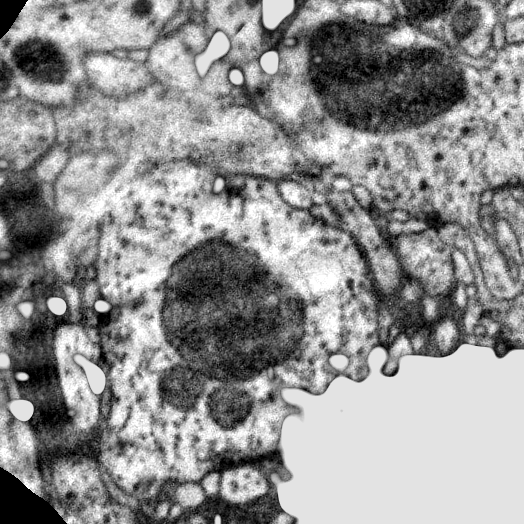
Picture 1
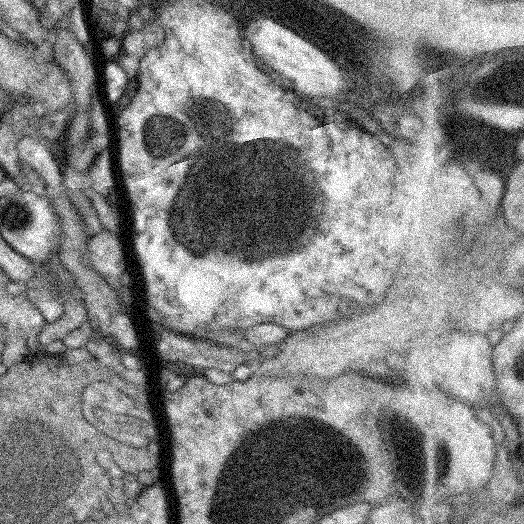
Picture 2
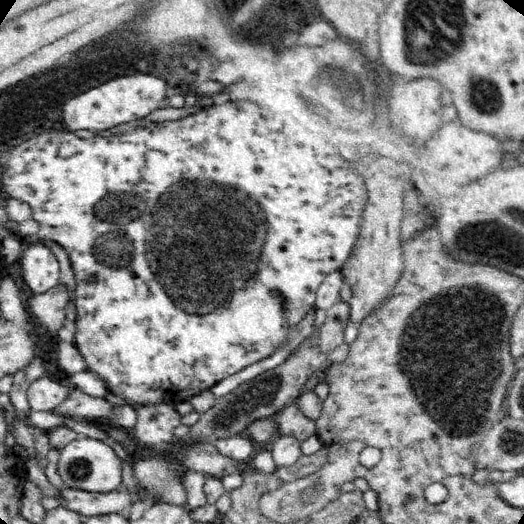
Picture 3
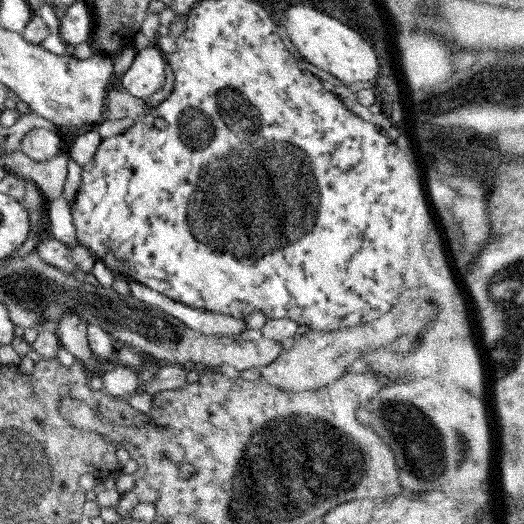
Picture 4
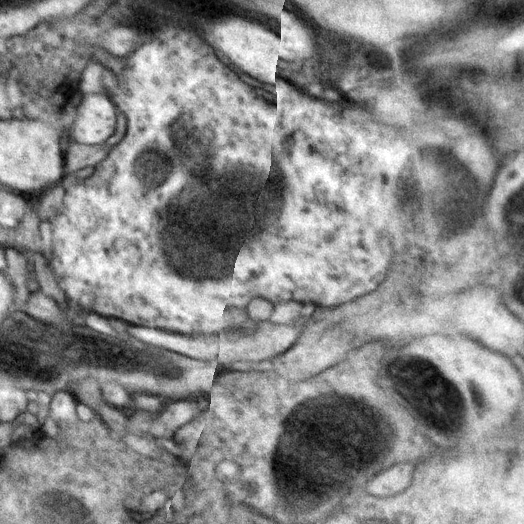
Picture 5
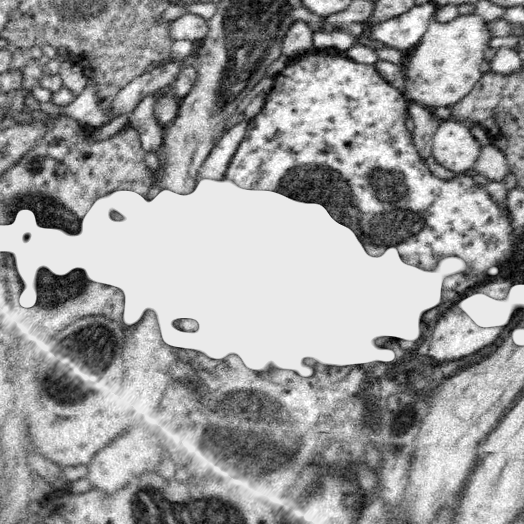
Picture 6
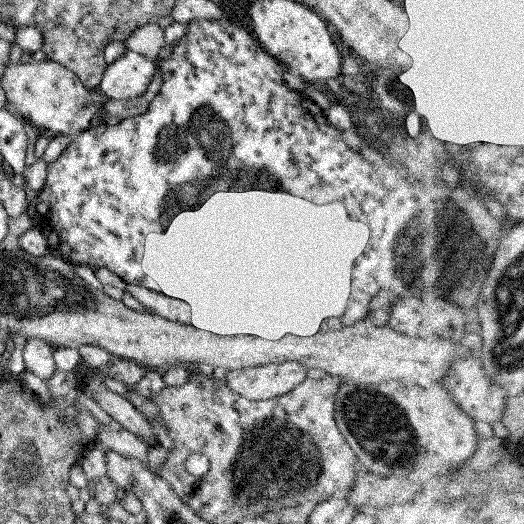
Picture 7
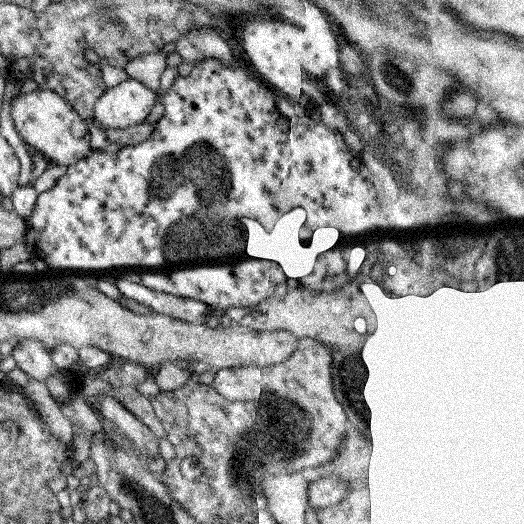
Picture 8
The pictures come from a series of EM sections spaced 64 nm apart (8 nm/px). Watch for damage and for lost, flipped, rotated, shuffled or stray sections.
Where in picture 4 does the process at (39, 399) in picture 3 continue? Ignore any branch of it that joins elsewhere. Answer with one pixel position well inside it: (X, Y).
(41, 145)

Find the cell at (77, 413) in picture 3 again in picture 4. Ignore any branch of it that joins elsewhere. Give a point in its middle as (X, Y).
(50, 177)

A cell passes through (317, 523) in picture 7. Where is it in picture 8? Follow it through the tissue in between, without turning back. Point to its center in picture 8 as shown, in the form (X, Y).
(330, 490)

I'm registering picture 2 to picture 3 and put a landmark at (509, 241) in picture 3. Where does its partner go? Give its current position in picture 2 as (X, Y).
(414, 457)

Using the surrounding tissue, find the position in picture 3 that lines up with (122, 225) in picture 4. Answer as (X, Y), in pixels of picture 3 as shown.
(152, 369)

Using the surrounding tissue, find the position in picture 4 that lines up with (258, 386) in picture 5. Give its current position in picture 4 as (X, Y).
(235, 393)

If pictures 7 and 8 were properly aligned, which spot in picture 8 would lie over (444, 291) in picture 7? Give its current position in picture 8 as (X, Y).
(442, 253)

